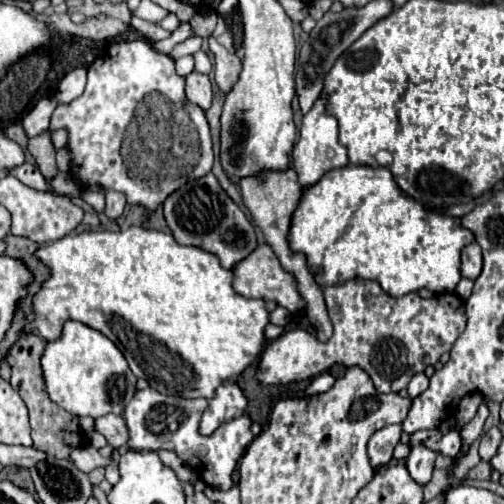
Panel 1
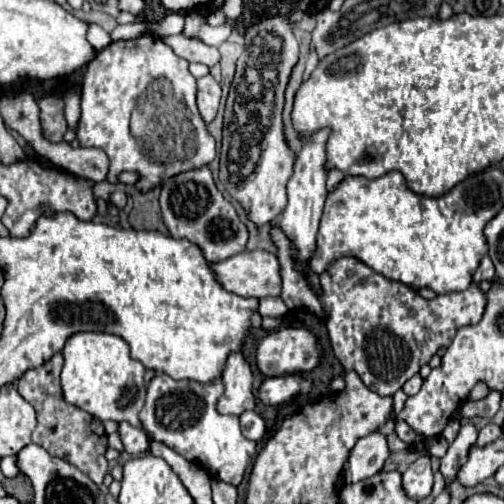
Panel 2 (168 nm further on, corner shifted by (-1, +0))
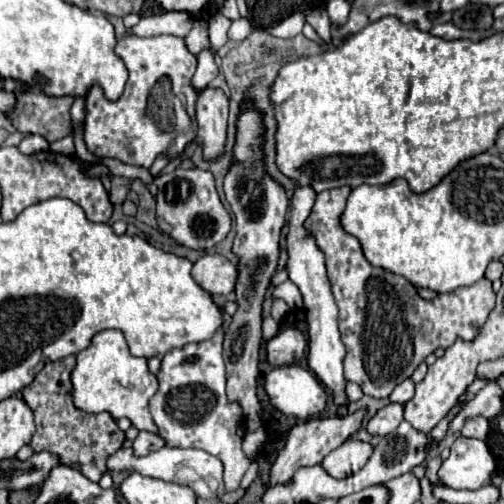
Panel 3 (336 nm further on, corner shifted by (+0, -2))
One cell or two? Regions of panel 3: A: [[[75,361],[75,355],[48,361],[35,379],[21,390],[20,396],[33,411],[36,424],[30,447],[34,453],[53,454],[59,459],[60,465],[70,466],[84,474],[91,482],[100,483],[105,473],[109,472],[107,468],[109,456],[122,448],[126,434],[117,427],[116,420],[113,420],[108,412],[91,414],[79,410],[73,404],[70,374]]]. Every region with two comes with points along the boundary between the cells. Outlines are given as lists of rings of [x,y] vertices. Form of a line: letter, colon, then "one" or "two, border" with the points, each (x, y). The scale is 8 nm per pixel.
A: one

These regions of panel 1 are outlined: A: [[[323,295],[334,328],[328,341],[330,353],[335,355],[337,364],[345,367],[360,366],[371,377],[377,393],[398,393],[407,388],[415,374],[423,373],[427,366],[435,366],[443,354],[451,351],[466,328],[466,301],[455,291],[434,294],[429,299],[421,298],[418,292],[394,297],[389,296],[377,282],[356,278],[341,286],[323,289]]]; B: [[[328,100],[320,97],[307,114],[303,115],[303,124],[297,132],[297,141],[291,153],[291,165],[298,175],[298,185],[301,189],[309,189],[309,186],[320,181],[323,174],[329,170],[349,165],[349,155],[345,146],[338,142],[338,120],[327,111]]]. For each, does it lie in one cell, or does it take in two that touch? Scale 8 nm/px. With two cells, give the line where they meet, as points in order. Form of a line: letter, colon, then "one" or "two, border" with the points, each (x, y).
A: one
B: one

